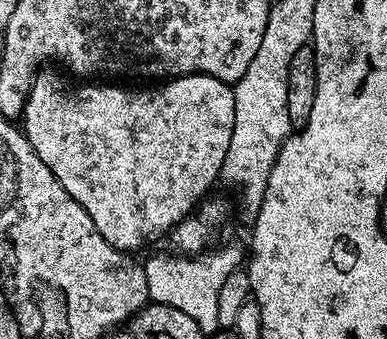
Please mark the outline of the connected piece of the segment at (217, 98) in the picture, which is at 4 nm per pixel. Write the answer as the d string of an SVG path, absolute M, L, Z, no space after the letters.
M56 68L41 69L36 75L24 105L22 133L34 148L38 160L42 160L42 164L54 172L58 184L62 184L73 200L86 208L90 220L94 220L104 239L119 250L137 252L143 246L158 241L163 234L165 237L183 218L193 213L201 199L209 193L207 190L218 182L222 160L226 160L226 148L230 148L230 132L234 132L234 89L229 83L205 74L186 74L182 78L165 81L161 90L123 90L120 84L80 84L77 90L64 90L63 77L65 75Z

